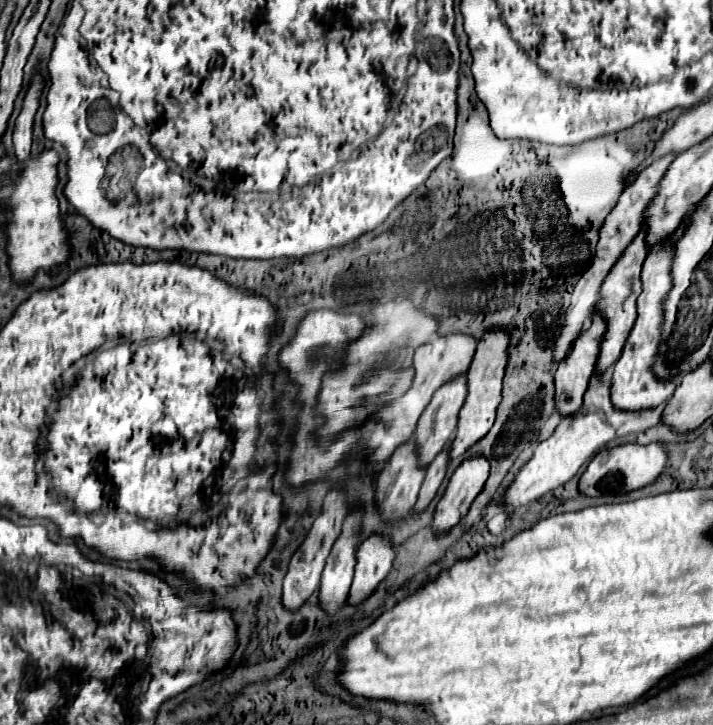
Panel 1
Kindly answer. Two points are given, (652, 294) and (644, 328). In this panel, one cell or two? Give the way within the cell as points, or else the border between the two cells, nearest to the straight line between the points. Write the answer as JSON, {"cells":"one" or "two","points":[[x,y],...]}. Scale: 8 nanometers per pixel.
{"cells":"one","points":[[649,311]]}

